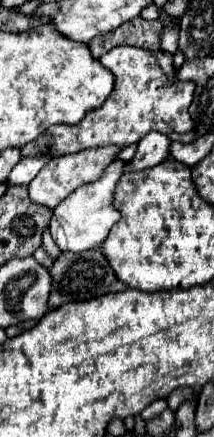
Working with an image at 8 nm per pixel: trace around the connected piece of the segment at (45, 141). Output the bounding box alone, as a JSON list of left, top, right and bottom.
[21,46,193,156]

